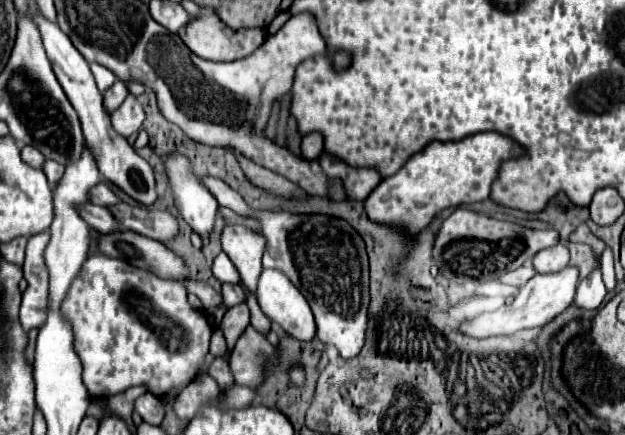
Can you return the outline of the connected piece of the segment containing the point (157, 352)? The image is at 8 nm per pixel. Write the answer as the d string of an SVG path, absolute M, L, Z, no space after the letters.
M94 254L84 262L76 282L68 288L68 298L60 310L64 310L68 322L72 322L74 346L76 354L80 354L82 378L90 398L108 398L132 386L146 386L146 392L156 398L162 398L172 390L182 390L198 376L214 332L206 312L188 304L186 288L180 282L158 278L150 270L132 268L128 262L104 254Z

